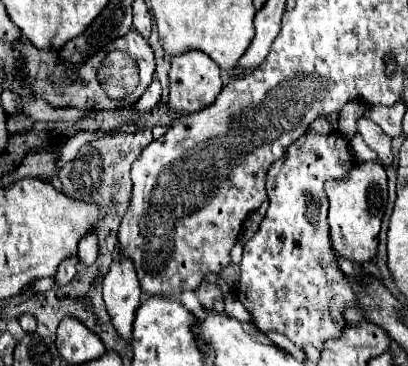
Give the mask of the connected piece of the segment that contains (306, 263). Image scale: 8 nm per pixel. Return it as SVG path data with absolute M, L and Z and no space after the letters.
M308 130L294 144L288 146L284 158L276 160L266 174L266 192L268 192L268 212L260 222L258 232L244 244L244 256L240 262L240 284L236 298L246 306L246 310L254 316L256 326L266 330L276 330L288 336L296 346L314 344L320 348L320 342L328 338L336 338L344 328L342 312L352 306L352 290L348 290L346 276L338 268L338 262L332 252L332 244L328 238L328 200L324 194L324 182L334 178L344 178L354 164L354 156L350 152L348 140L340 134L318 134Z

